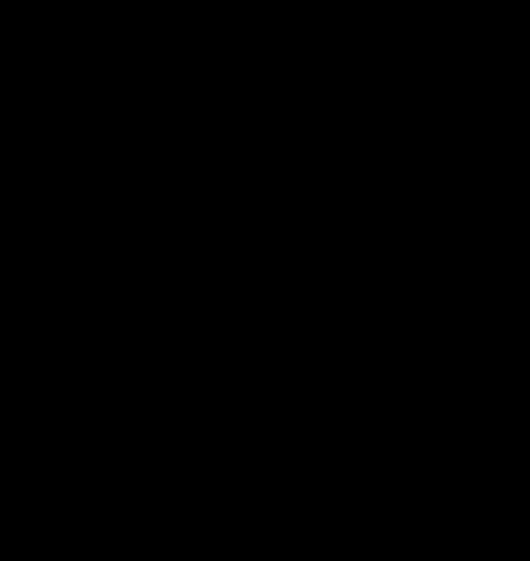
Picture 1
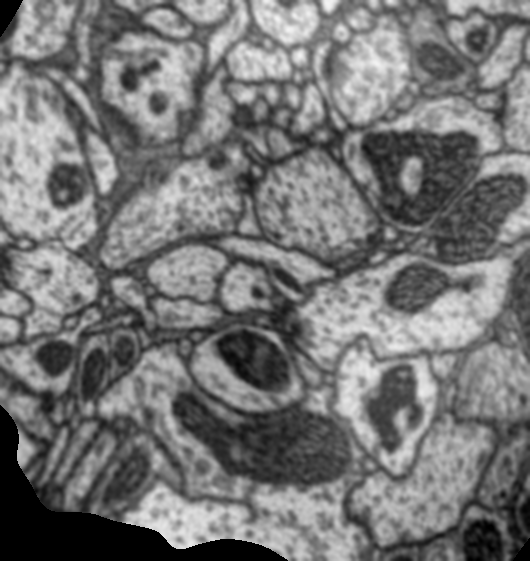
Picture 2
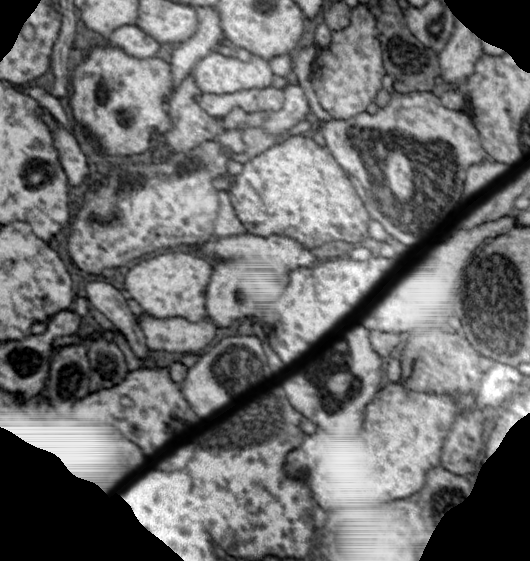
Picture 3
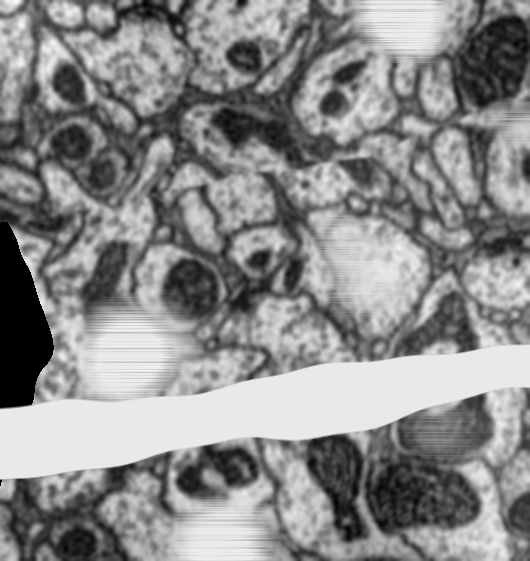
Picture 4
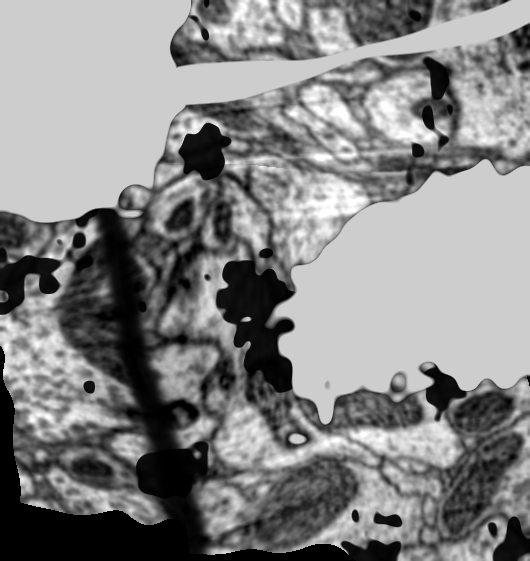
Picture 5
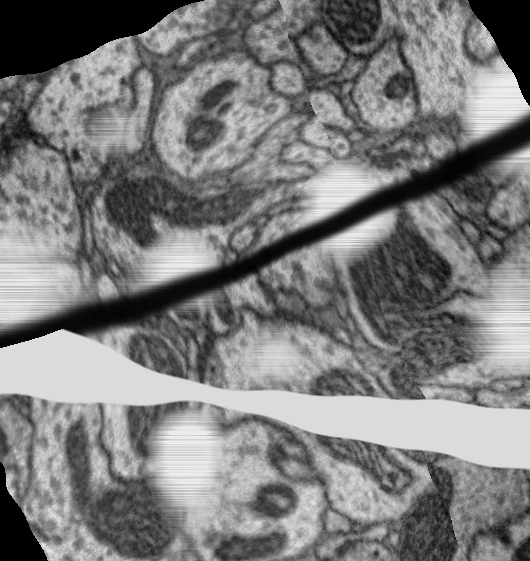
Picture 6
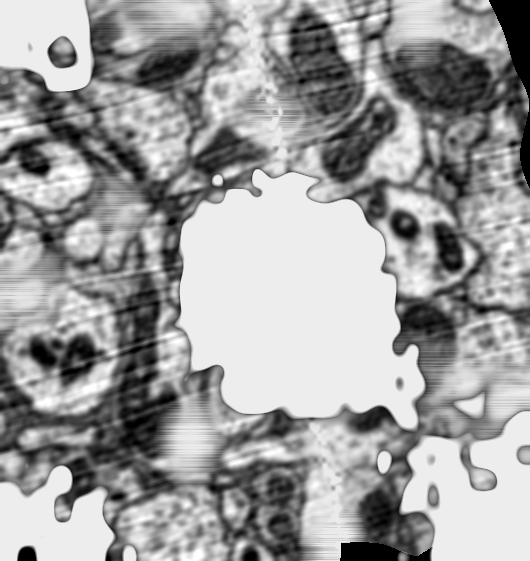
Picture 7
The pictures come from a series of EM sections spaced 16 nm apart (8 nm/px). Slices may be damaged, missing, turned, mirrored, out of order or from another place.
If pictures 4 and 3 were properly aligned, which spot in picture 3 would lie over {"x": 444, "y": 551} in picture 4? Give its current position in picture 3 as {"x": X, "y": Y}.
{"x": 501, "y": 201}

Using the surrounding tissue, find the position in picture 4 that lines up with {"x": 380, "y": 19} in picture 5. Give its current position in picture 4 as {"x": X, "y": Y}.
{"x": 480, "y": 73}

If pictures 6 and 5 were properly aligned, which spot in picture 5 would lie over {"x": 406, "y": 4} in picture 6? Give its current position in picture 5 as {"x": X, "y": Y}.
{"x": 478, "y": 49}

